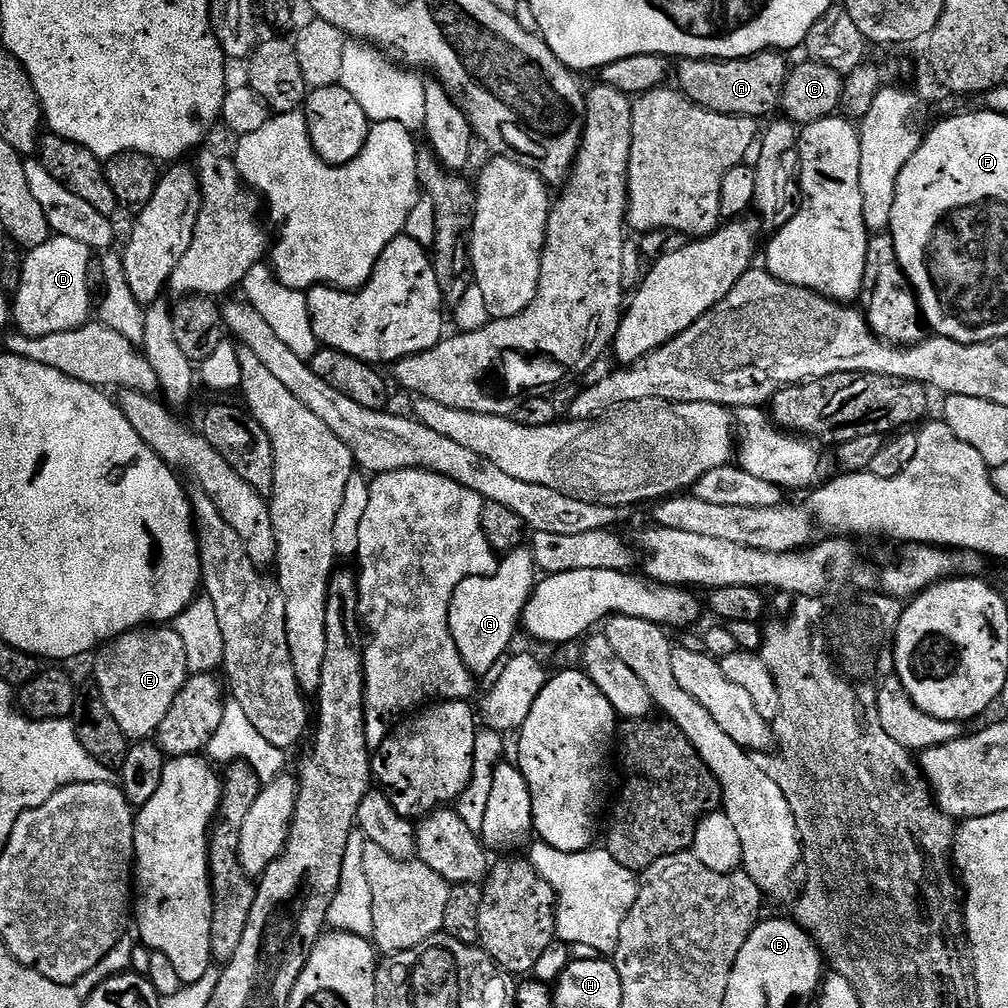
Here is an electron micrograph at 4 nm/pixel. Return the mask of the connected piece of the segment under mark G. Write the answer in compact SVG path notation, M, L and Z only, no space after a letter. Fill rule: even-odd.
M521 546L507 553L497 563L493 576L471 576L454 590L450 598L448 625L454 638L454 646L458 646L458 654L462 654L462 662L473 674L481 678L496 663L505 659L508 647L516 636L516 628L521 627L524 608L532 597L532 590L538 583L538 569L531 551Z

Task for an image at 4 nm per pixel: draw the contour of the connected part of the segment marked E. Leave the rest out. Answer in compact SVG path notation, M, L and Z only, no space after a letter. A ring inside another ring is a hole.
M141 626L123 632L115 640L103 645L95 653L96 676L94 683L114 714L114 722L122 726L129 741L139 742L155 737L166 710L174 703L178 690L188 681L186 646L172 626Z

